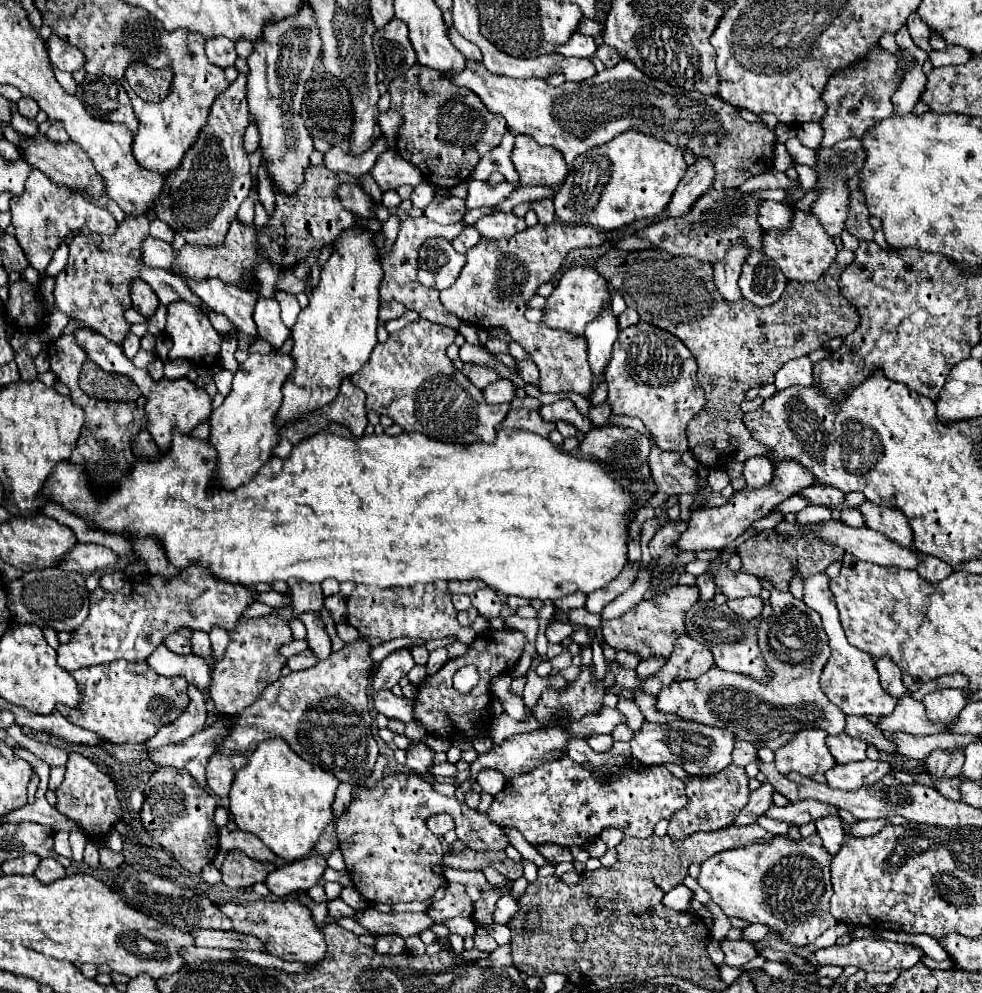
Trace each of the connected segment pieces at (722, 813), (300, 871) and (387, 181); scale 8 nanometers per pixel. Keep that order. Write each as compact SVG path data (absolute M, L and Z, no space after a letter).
M727 766L727 770L721 770L715 776L693 776L691 780L685 782L689 804L687 810L679 810L675 818L669 822L669 838L671 840L685 840L695 832L715 832L719 828L725 828L733 822L735 814L743 810L749 798L749 788L747 788L747 774L745 768L741 766Z
M313 854L303 862L291 862L291 866L285 864L273 870L267 876L265 884L275 896L283 898L295 892L307 892L311 886L319 882L323 872L325 872L325 858L319 854Z
M393 148L385 150L377 158L375 166L371 168L371 176L375 178L375 182L379 184L379 188L383 192L395 190L395 188L399 188L403 184L417 186L423 180L421 174L419 174L419 168L417 166L411 166L411 162L403 160L399 156L399 152L393 150Z

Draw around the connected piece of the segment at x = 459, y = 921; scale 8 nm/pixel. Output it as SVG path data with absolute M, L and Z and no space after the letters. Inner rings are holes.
M457 916L457 918L449 918L443 922L443 926L449 928L449 932L455 932L459 936L473 936L475 934L475 922L471 918L463 918L463 916Z

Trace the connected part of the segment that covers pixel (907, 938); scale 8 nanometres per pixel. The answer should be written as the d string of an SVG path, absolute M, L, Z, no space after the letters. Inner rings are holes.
M883 930L881 936L882 938L893 942L908 943L919 946L927 956L937 962L944 961L949 957L938 941L927 934L907 934L904 932Z

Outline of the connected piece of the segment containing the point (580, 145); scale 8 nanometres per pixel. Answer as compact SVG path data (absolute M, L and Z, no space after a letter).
M467 60L467 70L451 78L451 82L473 90L491 112L503 114L515 134L533 136L539 144L561 150L569 166L589 148L605 144L621 132L637 130L693 152L695 160L707 158L715 168L715 190L739 186L751 176L773 170L775 136L767 126L761 122L745 122L719 96L703 96L647 78L631 62L619 62L589 80L565 82L553 88L541 78L517 80L495 76L485 66Z

